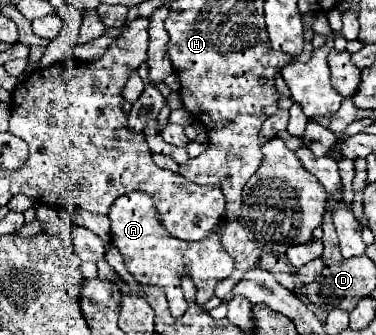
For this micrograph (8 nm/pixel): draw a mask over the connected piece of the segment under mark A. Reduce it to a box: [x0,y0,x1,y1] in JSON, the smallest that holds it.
[108,192,232,318]

